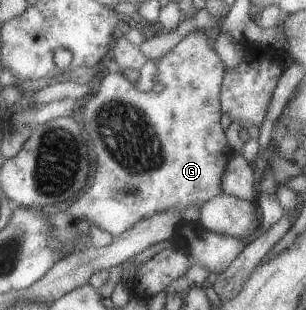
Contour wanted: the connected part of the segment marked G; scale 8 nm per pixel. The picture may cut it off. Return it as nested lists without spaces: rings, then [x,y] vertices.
[[[194,29],[194,31],[182,40],[180,45],[177,45],[162,61],[157,61],[159,66],[159,72],[157,79],[163,82],[166,86],[165,90],[161,92],[156,92],[154,90],[150,91],[140,91],[136,87],[136,83],[132,83],[128,77],[123,73],[121,67],[113,67],[109,72],[102,75],[102,83],[98,89],[98,93],[91,95],[92,97],[86,102],[84,109],[82,109],[83,121],[82,124],[85,126],[86,134],[89,135],[93,141],[93,149],[95,150],[97,157],[97,168],[96,177],[94,177],[93,184],[91,188],[80,197],[80,201],[72,207],[72,209],[66,209],[68,205],[62,205],[68,213],[72,213],[76,217],[77,221],[86,220],[96,227],[106,230],[115,236],[126,235],[130,229],[134,229],[136,225],[142,223],[145,219],[150,219],[154,217],[156,213],[167,211],[172,207],[178,207],[178,209],[185,210],[187,207],[192,207],[192,205],[198,205],[200,209],[204,208],[204,205],[208,201],[214,200],[214,197],[218,197],[220,193],[225,193],[224,191],[224,175],[226,175],[226,169],[230,165],[230,161],[233,160],[234,152],[230,143],[228,143],[228,133],[227,129],[224,129],[222,125],[222,119],[224,119],[224,109],[223,109],[223,85],[226,81],[226,75],[228,75],[228,67],[224,63],[224,59],[218,55],[214,47],[215,35],[209,33],[204,29]]]

